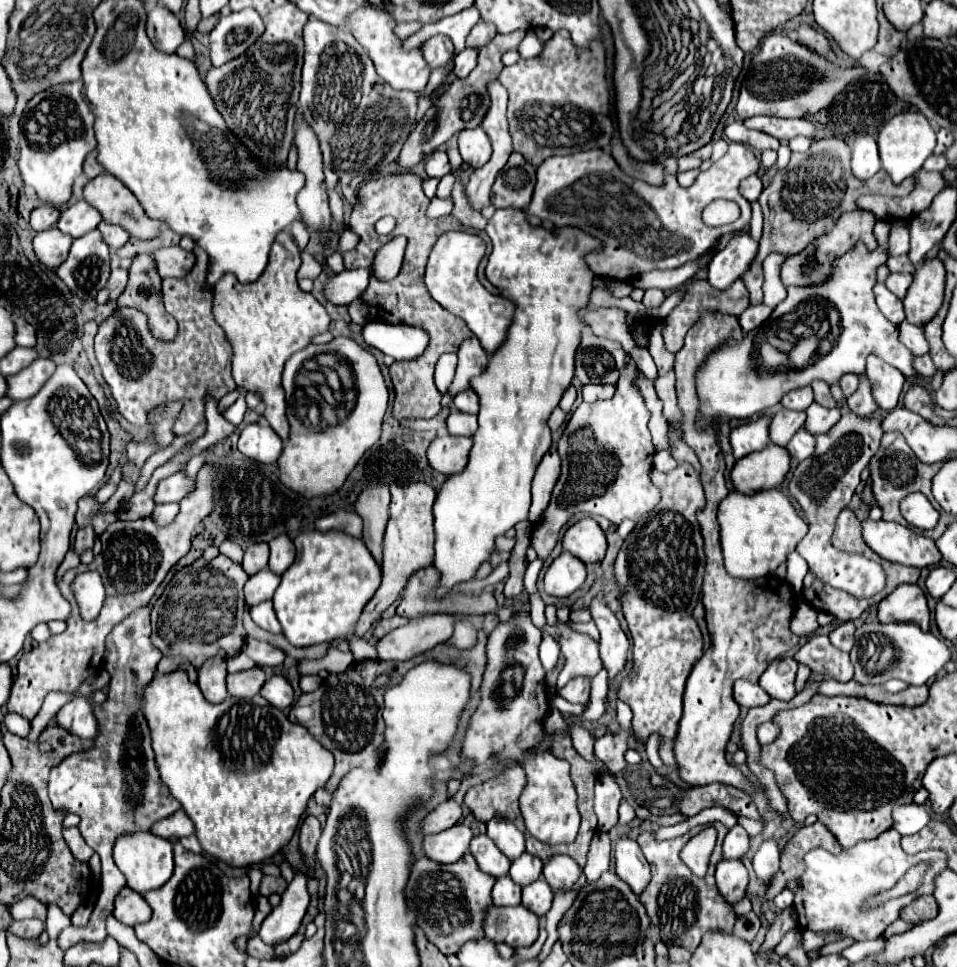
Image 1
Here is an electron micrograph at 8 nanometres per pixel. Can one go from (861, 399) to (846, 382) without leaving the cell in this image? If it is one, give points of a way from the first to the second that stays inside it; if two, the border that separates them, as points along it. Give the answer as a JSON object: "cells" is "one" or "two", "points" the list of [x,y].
{"cells":"two","points":[[845,399],[847,397],[850,397],[859,388],[862,376]]}

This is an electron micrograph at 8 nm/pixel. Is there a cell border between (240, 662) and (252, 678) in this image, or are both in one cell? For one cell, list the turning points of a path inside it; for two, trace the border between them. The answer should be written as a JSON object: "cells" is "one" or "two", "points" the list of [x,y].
{"cells":"two","points":[[228,674],[240,673],[241,671],[252,669],[255,666]]}

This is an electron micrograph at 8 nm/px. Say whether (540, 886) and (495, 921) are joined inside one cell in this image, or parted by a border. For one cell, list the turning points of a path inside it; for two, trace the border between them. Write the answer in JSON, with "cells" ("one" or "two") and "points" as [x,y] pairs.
{"cells":"two","points":[[522,904],[523,907],[526,907],[527,909],[529,909],[529,911],[535,913],[535,915],[542,920]]}

